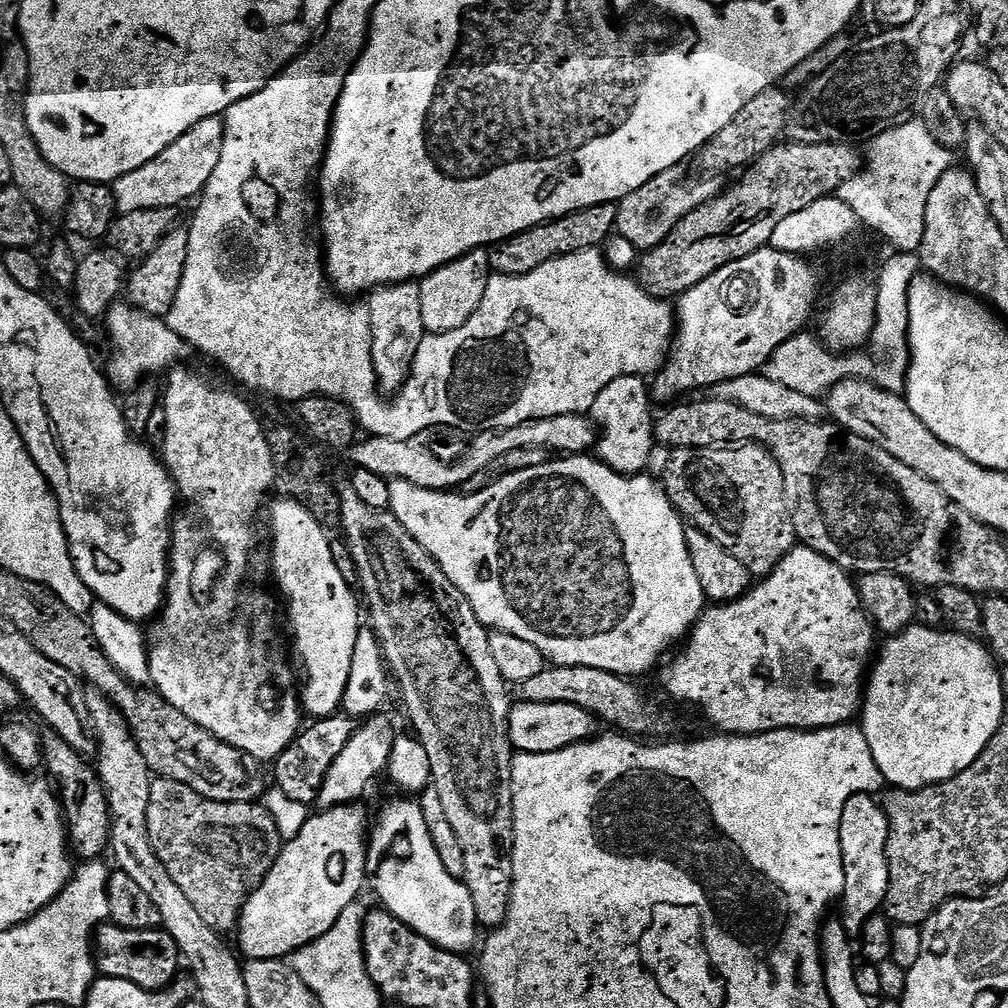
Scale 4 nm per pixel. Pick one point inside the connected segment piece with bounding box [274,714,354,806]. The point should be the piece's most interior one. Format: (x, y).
(301, 770)

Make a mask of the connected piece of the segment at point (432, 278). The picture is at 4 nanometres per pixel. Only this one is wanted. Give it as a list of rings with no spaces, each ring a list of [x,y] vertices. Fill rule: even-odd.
[[[475,248],[462,258],[434,270],[419,281],[420,297],[422,298],[422,326],[425,333],[437,336],[466,326],[466,322],[470,322],[474,310],[478,310],[478,306],[482,306],[486,286],[493,275],[487,251],[483,248]]]

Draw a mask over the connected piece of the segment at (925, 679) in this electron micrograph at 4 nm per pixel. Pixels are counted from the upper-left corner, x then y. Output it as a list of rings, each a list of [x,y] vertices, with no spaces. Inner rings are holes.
[[[913,623],[911,628],[889,635],[885,640],[888,641],[881,648],[879,645],[878,655],[867,673],[862,697],[862,727],[870,754],[874,754],[878,770],[892,788],[918,790],[946,782],[974,763],[1002,722],[1006,704],[1001,669],[977,637],[943,627],[927,628]]]

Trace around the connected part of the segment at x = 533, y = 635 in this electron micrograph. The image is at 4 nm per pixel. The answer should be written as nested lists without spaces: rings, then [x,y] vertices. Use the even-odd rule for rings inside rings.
[[[568,454],[562,459],[565,460],[550,458],[542,466],[518,470],[518,474],[506,474],[493,484],[487,484],[481,492],[468,492],[464,496],[459,496],[461,493],[456,490],[435,492],[422,486],[414,486],[405,480],[393,479],[390,483],[388,508],[398,518],[398,522],[406,526],[410,535],[438,562],[446,578],[450,578],[450,582],[454,582],[454,586],[462,590],[474,614],[485,628],[514,634],[514,638],[522,638],[522,642],[538,646],[540,653],[553,665],[594,666],[594,670],[640,678],[636,676],[650,671],[656,663],[661,663],[660,655],[664,648],[670,647],[675,640],[680,642],[687,637],[706,607],[702,582],[698,582],[698,574],[694,574],[694,565],[690,563],[690,554],[686,550],[685,521],[676,507],[668,501],[668,493],[657,481],[655,484],[648,474],[624,476],[592,454]]]

